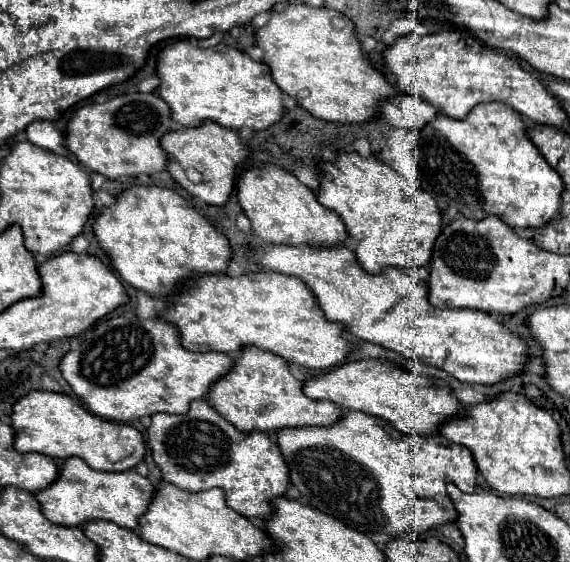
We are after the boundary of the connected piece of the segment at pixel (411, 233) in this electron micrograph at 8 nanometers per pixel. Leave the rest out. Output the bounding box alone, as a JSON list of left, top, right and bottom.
[318,154,440,274]

